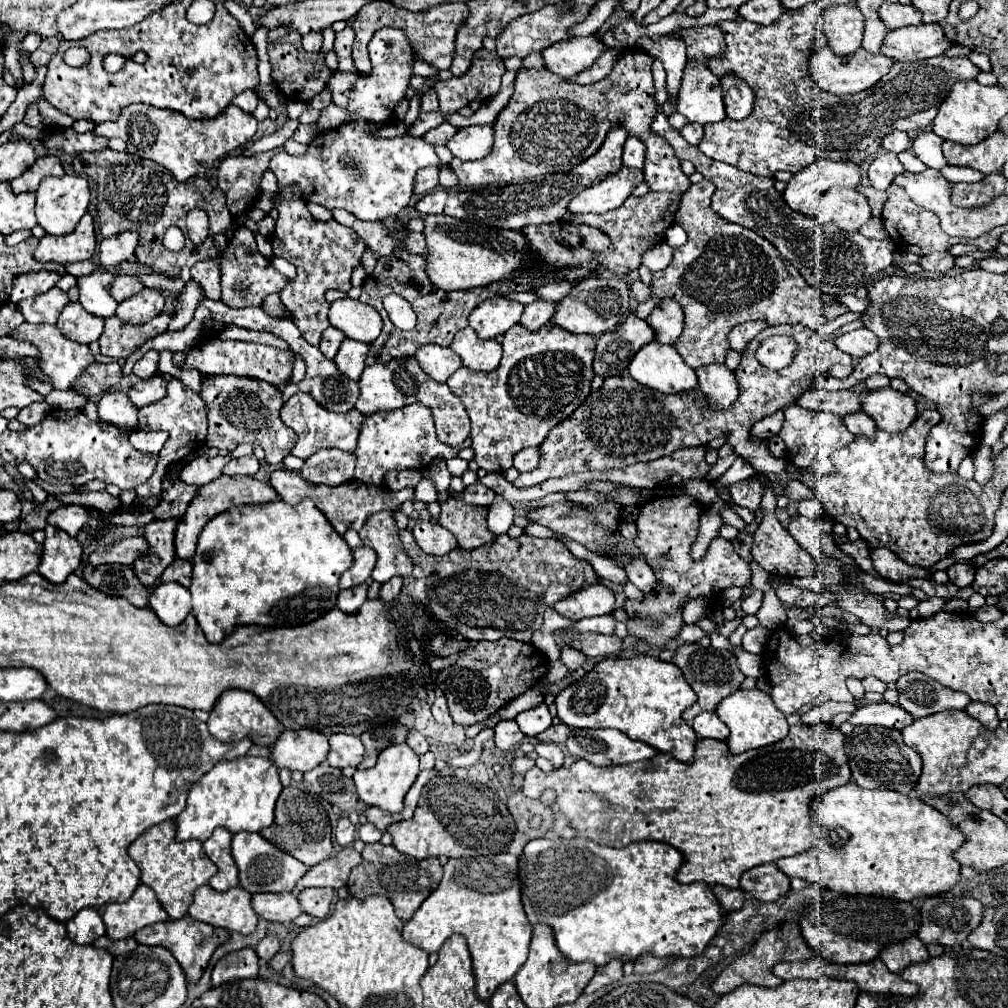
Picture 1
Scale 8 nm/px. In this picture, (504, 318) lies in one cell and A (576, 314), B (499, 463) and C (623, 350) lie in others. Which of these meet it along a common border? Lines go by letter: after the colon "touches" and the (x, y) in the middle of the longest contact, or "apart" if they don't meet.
A: apart
B: touches (509, 327)
C: apart

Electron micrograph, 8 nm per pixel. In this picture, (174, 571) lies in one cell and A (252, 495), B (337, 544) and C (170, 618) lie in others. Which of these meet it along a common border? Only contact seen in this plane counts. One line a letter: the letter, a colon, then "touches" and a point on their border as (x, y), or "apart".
A: touches (183, 558)
B: touches (191, 573)
C: touches (174, 582)

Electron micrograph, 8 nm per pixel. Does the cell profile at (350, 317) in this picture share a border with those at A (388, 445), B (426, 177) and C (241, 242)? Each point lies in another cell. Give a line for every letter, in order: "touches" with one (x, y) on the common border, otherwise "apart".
A: apart
B: apart
C: apart

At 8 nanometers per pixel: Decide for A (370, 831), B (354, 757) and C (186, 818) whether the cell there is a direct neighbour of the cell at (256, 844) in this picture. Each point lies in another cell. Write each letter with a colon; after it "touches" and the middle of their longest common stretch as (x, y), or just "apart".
A: apart
B: apart
C: touches (246, 831)

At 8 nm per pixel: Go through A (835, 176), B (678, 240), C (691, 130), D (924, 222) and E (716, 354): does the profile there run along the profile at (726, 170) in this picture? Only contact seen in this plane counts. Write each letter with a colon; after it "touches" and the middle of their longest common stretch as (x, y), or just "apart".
A: touches (792, 208)
B: apart
C: touches (685, 139)
D: touches (892, 242)
E: touches (762, 237)

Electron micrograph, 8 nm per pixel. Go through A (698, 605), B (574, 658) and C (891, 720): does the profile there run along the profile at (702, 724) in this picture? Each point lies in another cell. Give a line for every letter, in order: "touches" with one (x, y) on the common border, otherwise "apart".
A: apart
B: apart
C: apart

